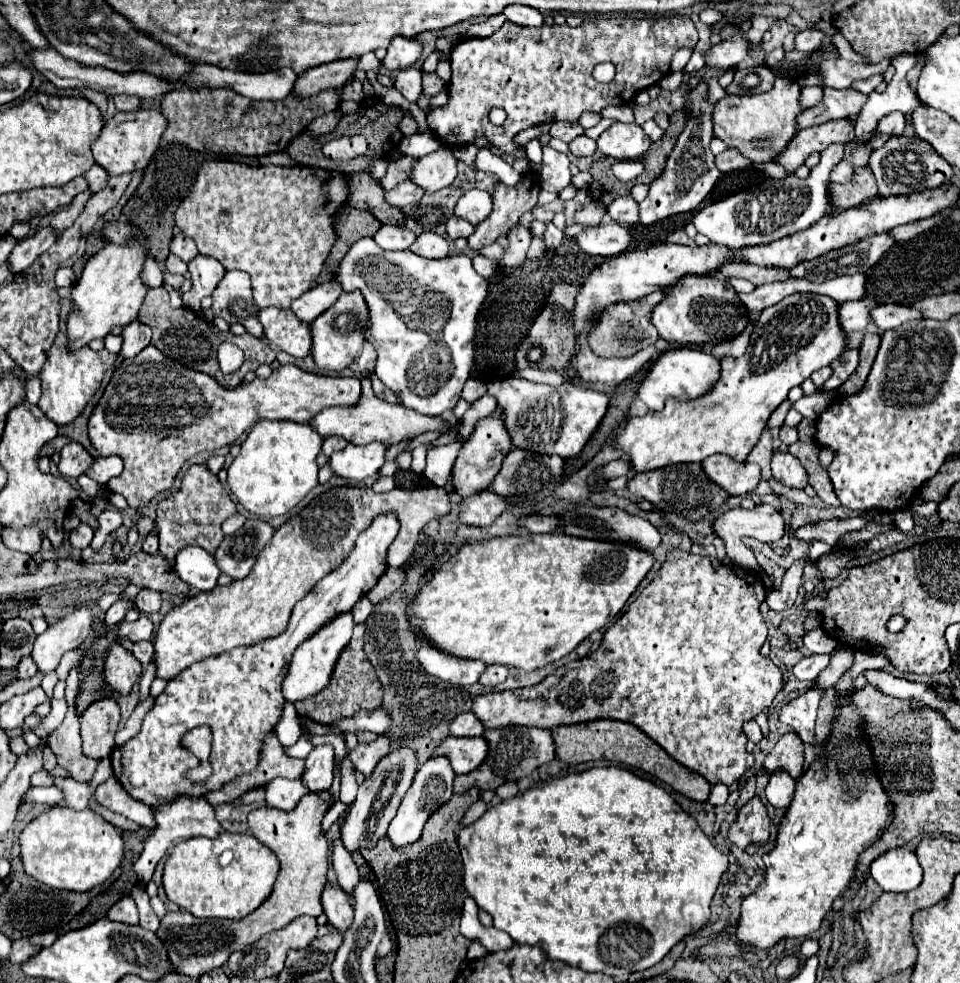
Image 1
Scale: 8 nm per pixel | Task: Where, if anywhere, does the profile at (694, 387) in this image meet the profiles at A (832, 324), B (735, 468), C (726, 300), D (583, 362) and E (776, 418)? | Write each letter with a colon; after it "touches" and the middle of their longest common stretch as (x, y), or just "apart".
A: touches (690, 399)
B: apart
C: touches (683, 345)
D: touches (648, 362)
E: apart

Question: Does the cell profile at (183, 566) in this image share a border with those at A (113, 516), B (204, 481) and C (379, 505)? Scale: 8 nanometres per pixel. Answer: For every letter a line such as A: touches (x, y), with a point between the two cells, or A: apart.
A: apart
B: touches (193, 546)
C: touches (205, 590)

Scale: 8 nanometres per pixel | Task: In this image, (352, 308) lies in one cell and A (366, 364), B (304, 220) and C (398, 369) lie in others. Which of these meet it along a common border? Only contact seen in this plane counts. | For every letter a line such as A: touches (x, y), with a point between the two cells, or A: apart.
A: touches (359, 353)
B: apart
C: touches (362, 295)

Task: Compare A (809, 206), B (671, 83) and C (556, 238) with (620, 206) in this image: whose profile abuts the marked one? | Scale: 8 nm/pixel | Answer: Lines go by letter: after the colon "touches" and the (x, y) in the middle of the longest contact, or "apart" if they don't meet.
A: apart
B: apart
C: apart

